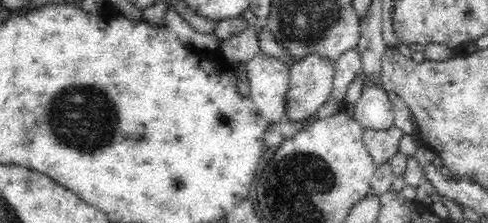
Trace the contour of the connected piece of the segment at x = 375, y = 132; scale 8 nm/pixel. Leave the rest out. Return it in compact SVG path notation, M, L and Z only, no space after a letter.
M394 124L385 129L366 128L363 131L365 146L369 149L376 167L383 162L393 159L399 152L399 140L403 136L403 131Z

